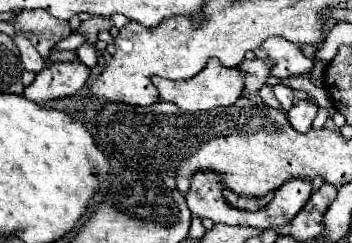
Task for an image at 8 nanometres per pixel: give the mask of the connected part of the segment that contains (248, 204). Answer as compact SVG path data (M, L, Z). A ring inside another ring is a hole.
M225 190L225 198L229 204L233 204L235 208L241 208L241 210L261 210L263 206L267 206L273 198L273 194L265 196L265 198L245 198L245 196L237 196L235 192L231 190Z

